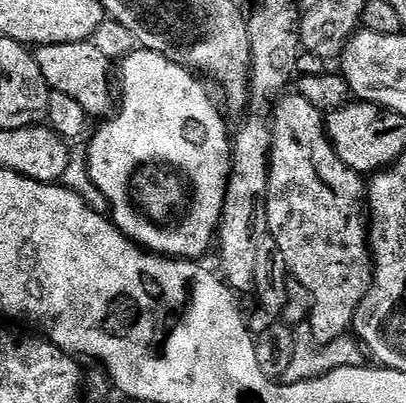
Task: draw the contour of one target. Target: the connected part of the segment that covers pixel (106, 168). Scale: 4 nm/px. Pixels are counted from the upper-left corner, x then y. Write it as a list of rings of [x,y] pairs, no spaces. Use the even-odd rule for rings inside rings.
[[[135,50],[121,61],[122,80],[120,76],[120,103],[116,111],[109,118],[103,119],[98,129],[93,129],[89,137],[88,166],[90,167],[90,177],[92,182],[104,194],[106,204],[108,205],[109,215],[112,217],[114,224],[125,234],[128,239],[134,241],[139,248],[156,252],[160,256],[168,256],[176,260],[193,260],[197,261],[198,256],[202,256],[206,251],[211,251],[218,235],[218,223],[224,210],[224,194],[226,193],[226,180],[230,177],[230,154],[232,151],[232,132],[226,129],[226,120],[222,117],[223,109],[214,105],[214,100],[210,97],[210,92],[201,84],[199,77],[191,72],[188,68],[182,68],[176,62],[164,58],[155,52],[145,50]]]

